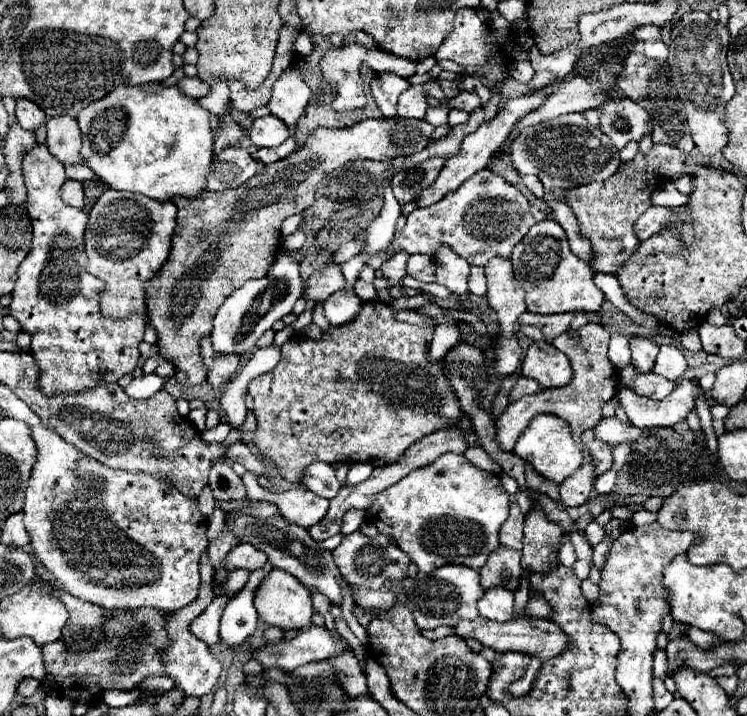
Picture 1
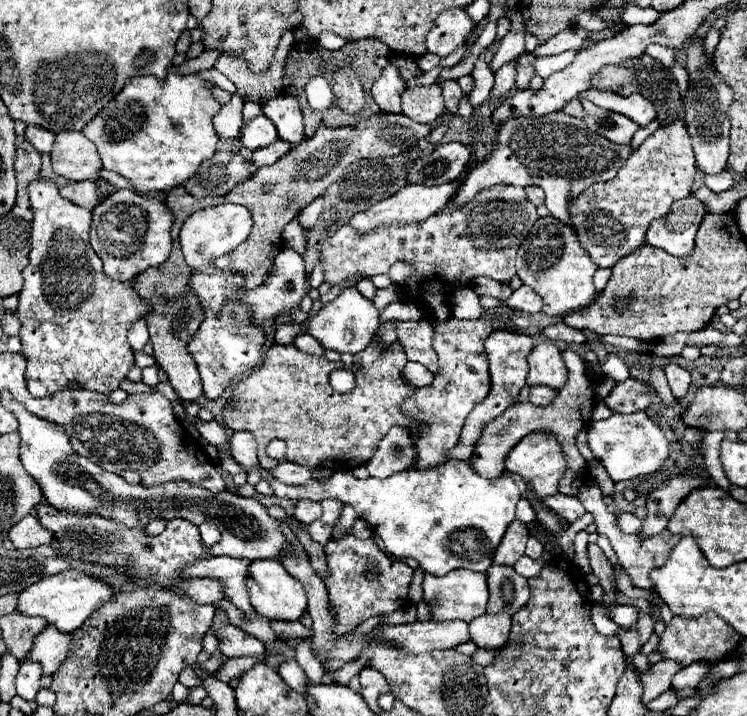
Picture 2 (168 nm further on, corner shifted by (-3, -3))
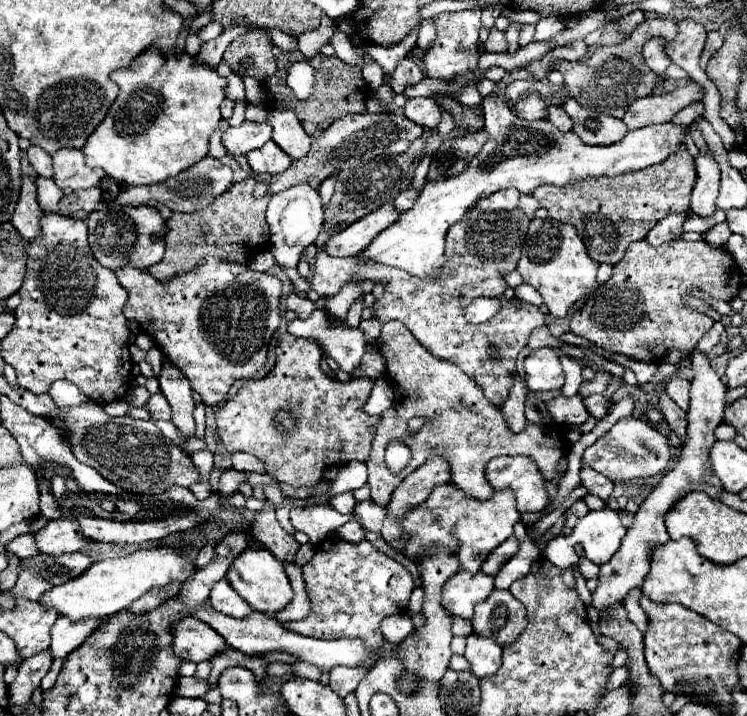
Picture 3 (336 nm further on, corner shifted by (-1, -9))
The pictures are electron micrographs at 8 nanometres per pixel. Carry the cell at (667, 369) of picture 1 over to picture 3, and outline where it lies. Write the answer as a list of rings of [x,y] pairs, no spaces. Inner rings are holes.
[[[672,378],[666,386],[666,394],[682,408],[688,410],[688,402],[690,402],[690,382],[684,378]]]

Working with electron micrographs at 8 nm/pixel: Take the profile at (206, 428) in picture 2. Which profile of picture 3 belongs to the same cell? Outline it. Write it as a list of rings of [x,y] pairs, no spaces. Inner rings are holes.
[[[160,392],[150,396],[150,400],[146,402],[146,408],[148,408],[152,420],[170,420],[170,406]]]

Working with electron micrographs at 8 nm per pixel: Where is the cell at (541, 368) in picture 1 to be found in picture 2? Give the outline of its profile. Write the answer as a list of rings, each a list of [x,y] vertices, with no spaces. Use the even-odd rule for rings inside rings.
[[[554,342],[538,344],[528,356],[528,364],[530,364],[530,372],[526,378],[528,386],[544,384],[554,390],[560,390],[566,384],[568,370],[560,356],[560,348]]]

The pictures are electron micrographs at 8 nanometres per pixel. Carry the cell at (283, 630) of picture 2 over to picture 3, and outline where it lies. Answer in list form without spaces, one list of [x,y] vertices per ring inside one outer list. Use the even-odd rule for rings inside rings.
[[[326,538],[316,544],[314,550],[314,558],[302,566],[310,614],[304,620],[284,622],[282,626],[302,636],[322,640],[360,638],[366,650],[380,648],[384,644],[380,632],[382,618],[408,610],[408,600],[414,590],[412,574],[368,540],[346,542],[340,538]]]

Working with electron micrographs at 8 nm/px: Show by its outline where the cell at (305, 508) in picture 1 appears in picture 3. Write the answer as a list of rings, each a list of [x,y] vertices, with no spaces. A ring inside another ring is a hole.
[[[312,506],[312,508],[292,508],[290,510],[290,522],[296,530],[306,532],[314,544],[322,542],[330,530],[336,530],[338,526],[356,520],[362,524],[362,520],[356,514],[340,514],[330,506]]]

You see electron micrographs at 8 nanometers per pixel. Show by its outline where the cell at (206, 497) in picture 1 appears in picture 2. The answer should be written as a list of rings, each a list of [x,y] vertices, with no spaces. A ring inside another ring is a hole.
[[[202,522],[202,524],[200,524],[200,534],[202,534],[202,542],[204,542],[206,546],[216,544],[221,538],[218,528],[210,522]]]

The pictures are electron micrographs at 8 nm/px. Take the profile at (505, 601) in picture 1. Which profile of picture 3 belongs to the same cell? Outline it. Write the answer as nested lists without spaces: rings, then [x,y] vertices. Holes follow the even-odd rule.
[[[474,634],[468,636],[464,658],[470,664],[470,674],[476,678],[486,678],[498,672],[502,662],[502,648],[496,646],[490,638],[476,638]]]

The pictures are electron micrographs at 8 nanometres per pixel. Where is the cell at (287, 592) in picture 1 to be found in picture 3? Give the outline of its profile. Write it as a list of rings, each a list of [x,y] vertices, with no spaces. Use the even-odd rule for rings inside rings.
[[[248,548],[240,552],[234,558],[226,574],[226,580],[254,610],[264,612],[264,614],[276,614],[278,610],[282,610],[292,600],[292,594],[294,594],[288,582],[288,576],[284,572],[284,564],[278,558],[274,558],[266,548],[260,548],[260,550]]]

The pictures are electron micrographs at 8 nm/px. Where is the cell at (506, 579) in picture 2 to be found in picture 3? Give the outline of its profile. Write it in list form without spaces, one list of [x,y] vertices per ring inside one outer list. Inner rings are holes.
[[[494,590],[482,604],[476,606],[472,626],[476,636],[488,636],[502,648],[516,642],[526,630],[526,610],[510,590]]]

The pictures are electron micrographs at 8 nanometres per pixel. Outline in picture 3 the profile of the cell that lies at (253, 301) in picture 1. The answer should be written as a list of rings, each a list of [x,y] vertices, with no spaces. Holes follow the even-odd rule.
[[[296,184],[288,190],[282,190],[270,198],[266,210],[266,222],[270,228],[270,252],[282,268],[296,268],[304,248],[316,242],[322,224],[324,224],[324,206],[318,194],[318,188],[310,184]]]

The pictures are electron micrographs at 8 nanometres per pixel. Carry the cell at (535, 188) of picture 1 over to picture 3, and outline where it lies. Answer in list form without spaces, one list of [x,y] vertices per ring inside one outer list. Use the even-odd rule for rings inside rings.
[[[522,194],[522,196],[520,196],[520,204],[518,204],[518,206],[520,206],[520,210],[522,210],[530,220],[534,218],[534,212],[540,208],[540,206],[536,204],[536,198],[532,198],[530,194]]]

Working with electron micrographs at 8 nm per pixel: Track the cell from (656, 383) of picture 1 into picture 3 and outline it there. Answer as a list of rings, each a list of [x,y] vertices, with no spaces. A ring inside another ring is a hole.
[[[592,394],[592,396],[586,396],[584,400],[584,406],[586,406],[586,410],[590,412],[590,416],[594,416],[596,420],[602,420],[606,414],[608,414],[608,404],[606,404],[606,400],[604,400],[604,396],[600,396],[600,394]]]

